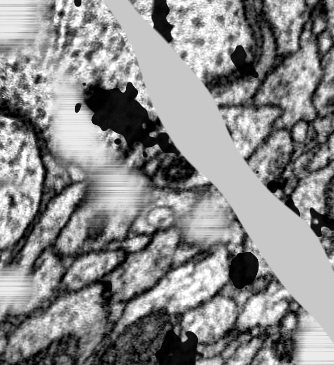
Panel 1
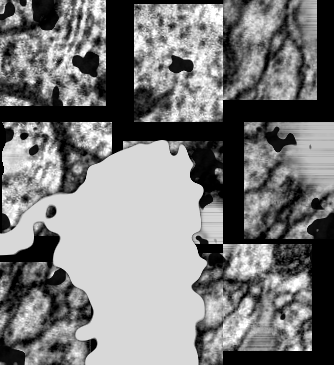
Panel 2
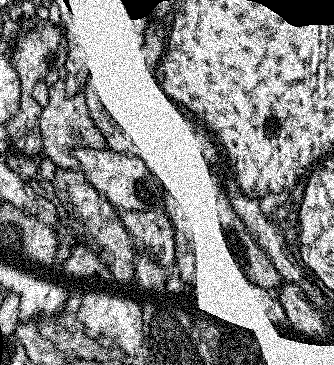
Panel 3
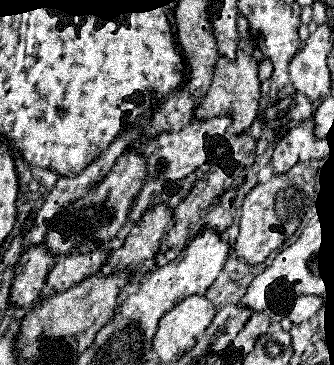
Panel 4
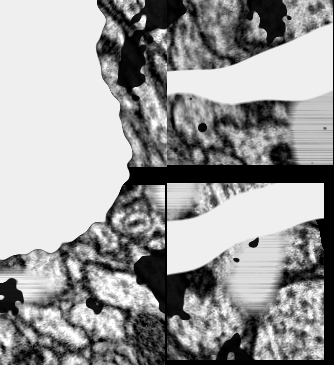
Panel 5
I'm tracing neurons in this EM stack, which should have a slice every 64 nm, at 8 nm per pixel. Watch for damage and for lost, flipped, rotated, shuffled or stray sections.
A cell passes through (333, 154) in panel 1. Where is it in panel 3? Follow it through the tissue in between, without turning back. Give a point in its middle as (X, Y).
(4, 182)

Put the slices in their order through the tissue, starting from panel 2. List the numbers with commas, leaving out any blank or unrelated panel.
2, 5, 1, 3, 4

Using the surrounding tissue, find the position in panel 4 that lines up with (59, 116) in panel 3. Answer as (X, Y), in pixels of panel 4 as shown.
(243, 88)

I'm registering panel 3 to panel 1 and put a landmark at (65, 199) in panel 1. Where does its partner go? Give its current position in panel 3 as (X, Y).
(273, 235)

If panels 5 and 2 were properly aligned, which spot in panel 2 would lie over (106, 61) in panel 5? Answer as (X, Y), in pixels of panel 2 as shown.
(39, 287)

